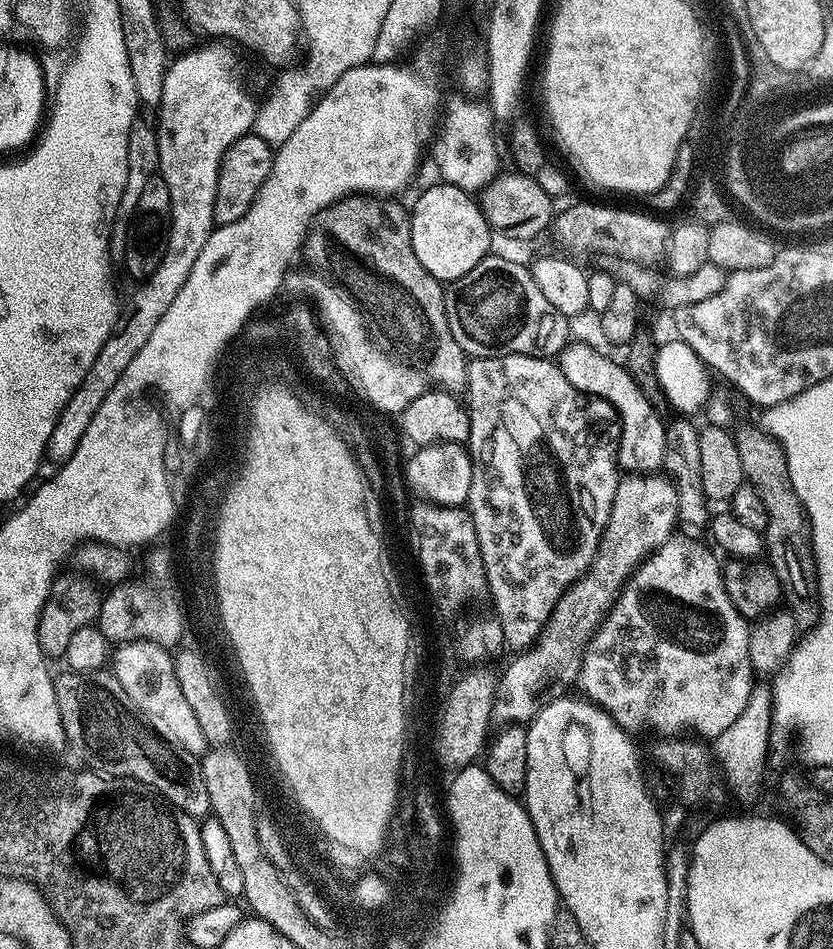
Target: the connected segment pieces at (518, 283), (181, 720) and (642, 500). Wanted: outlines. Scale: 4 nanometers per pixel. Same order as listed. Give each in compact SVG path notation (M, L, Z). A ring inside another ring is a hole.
M490 254L470 270L470 274L462 274L462 278L451 281L444 289L446 302L446 322L450 322L450 334L454 334L454 342L462 346L465 356L469 358L490 358L491 356L542 356L559 357L560 351L570 342L568 336L569 317L556 312L550 302L546 302L546 294L538 290L538 282L534 282L531 271L523 268L516 260L508 256Z
M135 640L129 644L121 644L111 653L110 671L122 682L122 690L130 694L141 717L161 736L185 748L197 758L203 757L208 750L207 738L202 734L202 726L198 726L198 714L186 702L182 694L182 686L176 677L174 662L154 642Z
M621 475L608 525L604 528L604 536L600 539L600 548L591 568L564 592L535 645L513 655L516 657L509 662L508 669L499 673L492 699L493 725L531 724L550 701L561 699L567 693L564 691L579 681L584 650L592 635L608 617L608 611L627 584L628 577L656 549L672 539L677 531L679 514L676 485L667 475Z

